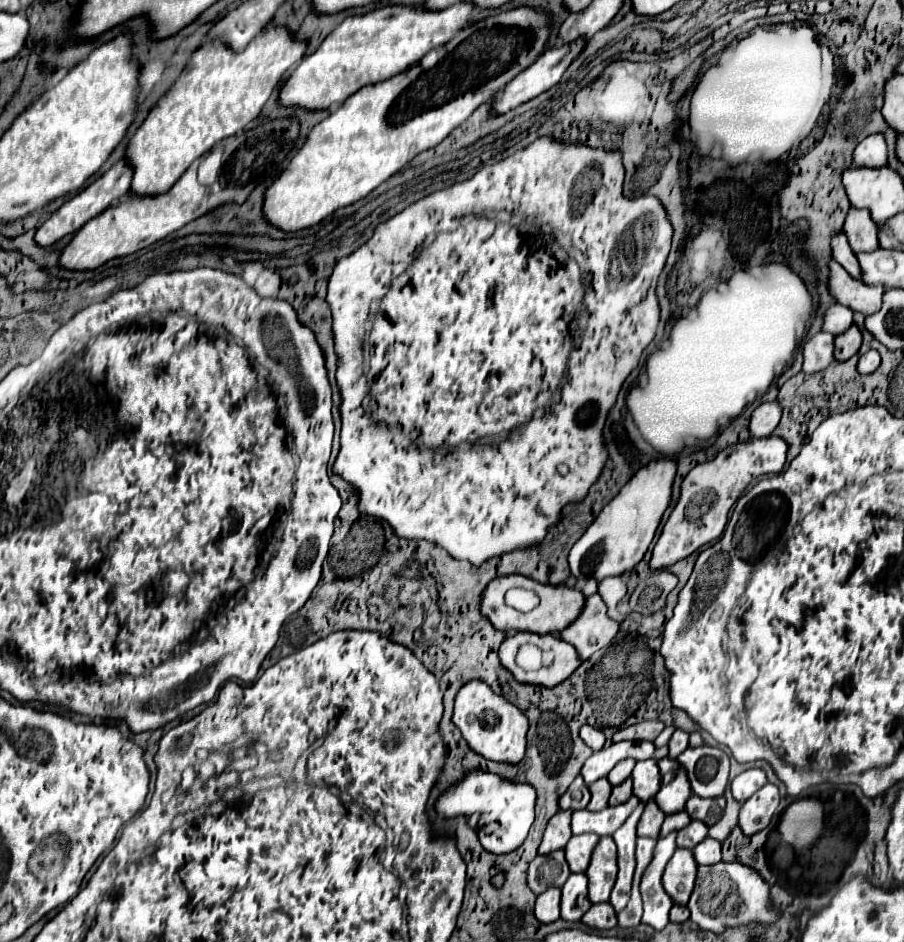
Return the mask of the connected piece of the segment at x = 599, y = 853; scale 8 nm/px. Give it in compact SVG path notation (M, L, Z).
M612 837L600 839L594 853L590 867L586 869L588 875L588 897L592 903L602 903L610 899L610 891L616 881L616 843Z

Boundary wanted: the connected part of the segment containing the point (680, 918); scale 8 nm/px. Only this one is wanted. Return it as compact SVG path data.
M674 905L674 907L670 909L670 921L672 921L672 923L684 923L688 917L690 917L690 911L688 911L688 907L684 907L684 905Z

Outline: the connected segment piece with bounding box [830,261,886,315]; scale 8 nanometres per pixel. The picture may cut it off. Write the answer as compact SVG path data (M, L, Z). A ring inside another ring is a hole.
M830 261L830 293L840 305L852 307L852 311L860 311L864 315L872 315L880 311L884 291L884 287L872 287L850 277L840 263Z

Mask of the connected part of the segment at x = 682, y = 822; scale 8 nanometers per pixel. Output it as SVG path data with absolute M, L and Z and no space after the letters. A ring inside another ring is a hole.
M686 811L666 815L666 821L664 821L664 825L662 825L662 835L668 835L670 831L680 831L680 829L686 827L688 823L690 823L690 815L688 815Z

